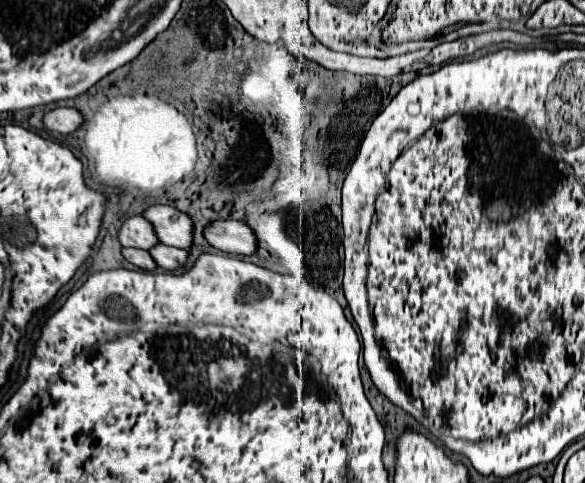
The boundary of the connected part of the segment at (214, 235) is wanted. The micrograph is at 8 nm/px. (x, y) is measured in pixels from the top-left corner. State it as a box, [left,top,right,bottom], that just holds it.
[204,221,256,255]

